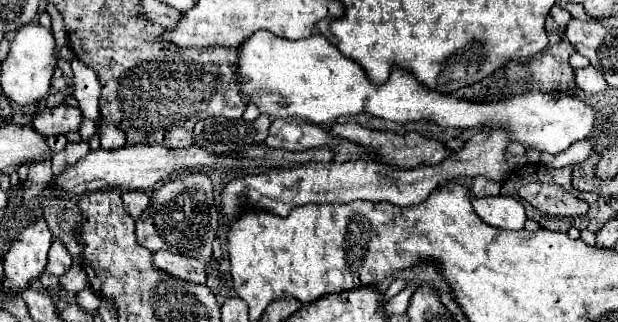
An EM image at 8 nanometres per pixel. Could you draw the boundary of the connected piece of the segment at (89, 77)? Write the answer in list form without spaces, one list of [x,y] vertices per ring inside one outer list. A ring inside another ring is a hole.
[[[72,59],[70,65],[74,71],[74,97],[80,103],[80,111],[84,113],[84,117],[98,121],[100,119],[100,111],[98,111],[100,83],[98,83],[98,77],[80,59]]]

